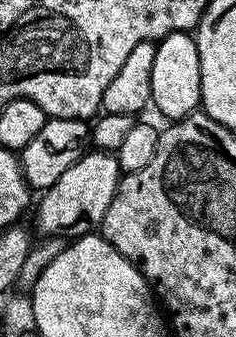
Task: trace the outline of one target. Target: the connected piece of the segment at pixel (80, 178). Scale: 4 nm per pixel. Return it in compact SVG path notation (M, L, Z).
M101 151L83 153L82 158L76 164L68 167L68 171L64 171L64 175L60 175L60 179L56 179L56 183L52 183L52 187L45 189L39 196L42 197L39 201L37 198L36 209L38 205L38 229L41 232L40 234L65 234L66 237L73 239L82 236L84 233L97 230L108 211L108 203L112 203L112 199L118 194L119 180L120 170L118 168L118 158L115 154Z

